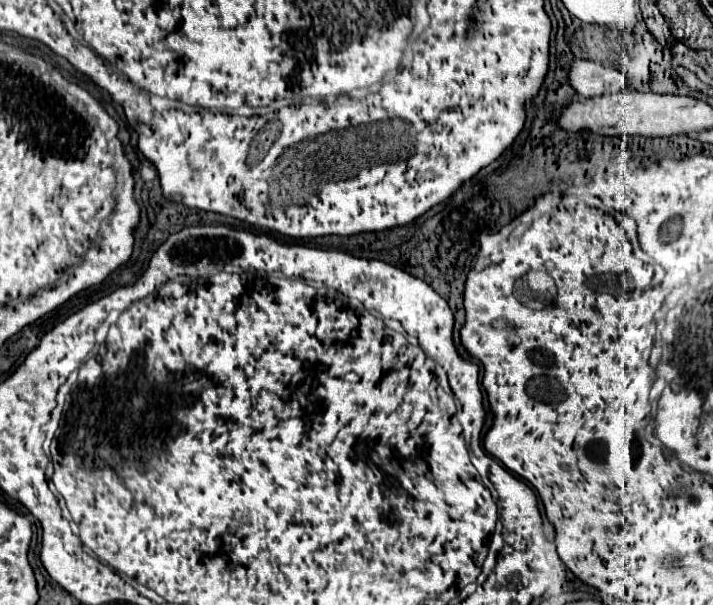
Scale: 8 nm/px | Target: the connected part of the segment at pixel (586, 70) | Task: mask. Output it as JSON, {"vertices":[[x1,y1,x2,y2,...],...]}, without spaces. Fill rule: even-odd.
{"vertices":[[572,61,568,85,582,97,596,97,628,89,622,73,616,67,598,65,594,61]]}

